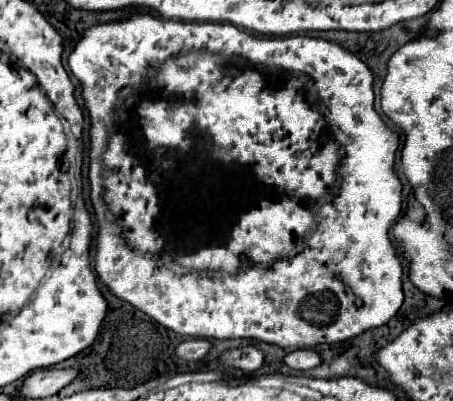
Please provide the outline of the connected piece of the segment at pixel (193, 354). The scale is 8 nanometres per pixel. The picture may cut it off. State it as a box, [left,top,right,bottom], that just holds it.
[176,338,210,362]

